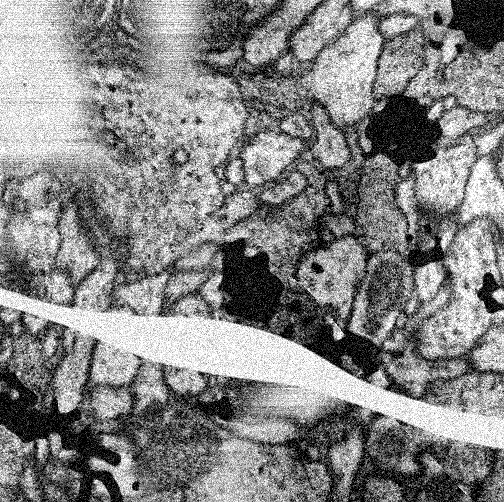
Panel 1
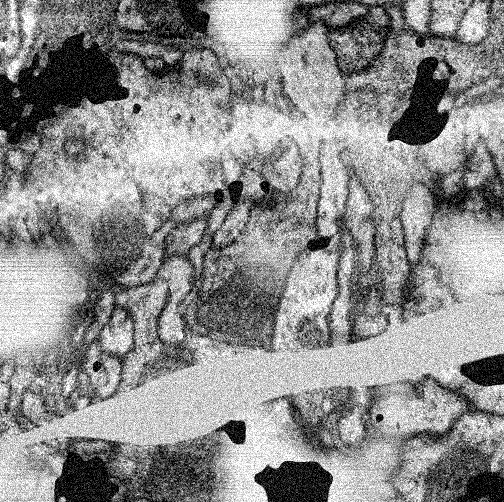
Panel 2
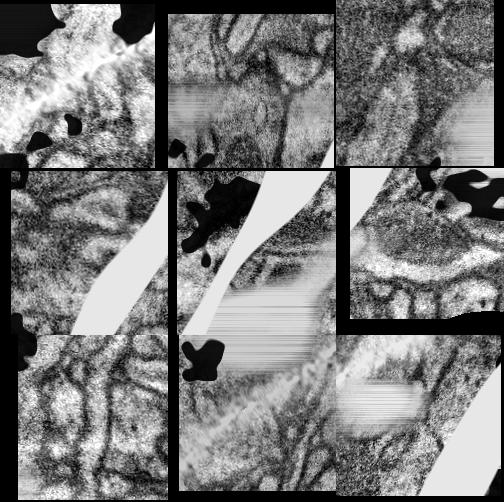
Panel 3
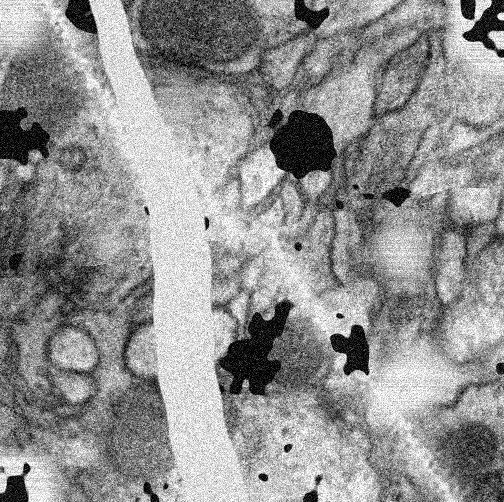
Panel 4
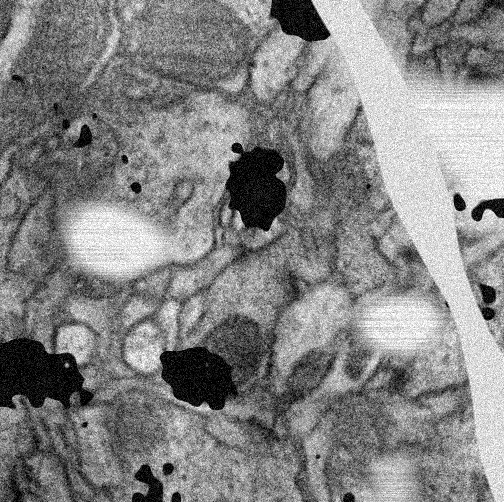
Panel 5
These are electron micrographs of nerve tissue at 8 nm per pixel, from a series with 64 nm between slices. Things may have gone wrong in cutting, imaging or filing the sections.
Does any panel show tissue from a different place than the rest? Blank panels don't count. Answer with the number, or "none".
none

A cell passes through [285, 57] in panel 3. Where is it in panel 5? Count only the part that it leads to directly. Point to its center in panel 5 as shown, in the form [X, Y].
[314, 269]

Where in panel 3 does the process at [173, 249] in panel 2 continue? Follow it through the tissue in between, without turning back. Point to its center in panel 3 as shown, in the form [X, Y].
[317, 460]

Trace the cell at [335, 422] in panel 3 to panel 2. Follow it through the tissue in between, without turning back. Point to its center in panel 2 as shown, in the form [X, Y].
[190, 210]

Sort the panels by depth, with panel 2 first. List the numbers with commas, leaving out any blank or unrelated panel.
2, 4, 1, 5, 3

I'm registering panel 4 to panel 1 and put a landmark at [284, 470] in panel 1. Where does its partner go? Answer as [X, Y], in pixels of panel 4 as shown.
[315, 428]

